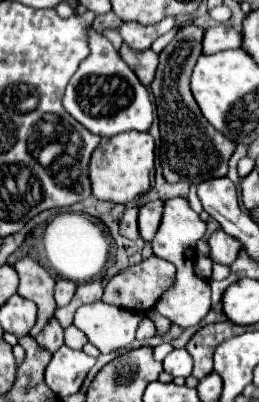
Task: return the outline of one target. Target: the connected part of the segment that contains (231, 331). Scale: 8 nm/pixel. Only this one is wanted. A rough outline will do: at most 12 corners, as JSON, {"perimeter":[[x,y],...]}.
{"perimeter":[[233,322],[207,324],[193,334],[187,352],[197,380],[213,372],[215,348],[241,334]]}

